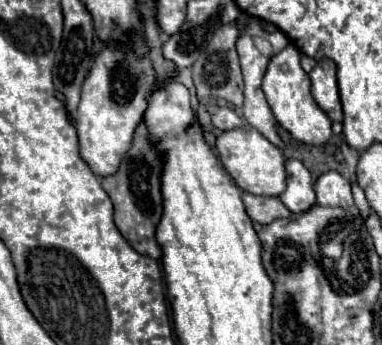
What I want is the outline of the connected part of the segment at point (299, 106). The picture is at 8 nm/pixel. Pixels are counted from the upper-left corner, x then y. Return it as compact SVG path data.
M295 45L285 47L281 53L273 55L267 67L267 73L263 77L263 93L265 99L277 119L277 123L291 133L293 139L307 143L307 145L323 145L331 135L331 119L319 109L319 105L315 103L315 99L311 97L311 81L309 75L301 69L299 63L299 51Z

